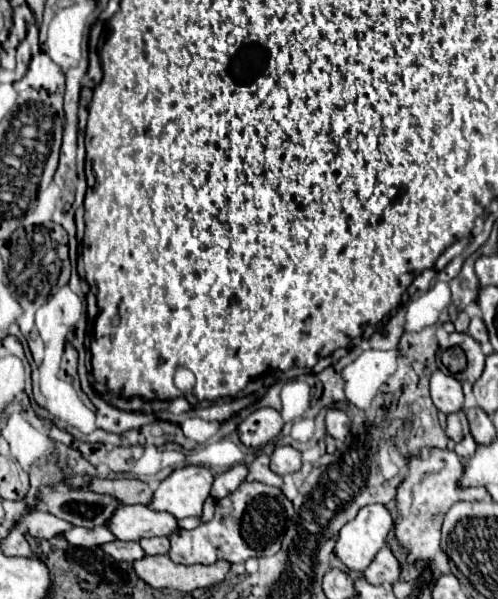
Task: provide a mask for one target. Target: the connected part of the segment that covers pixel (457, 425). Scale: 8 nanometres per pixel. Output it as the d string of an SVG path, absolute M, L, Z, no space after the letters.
M455 411L455 413L447 415L447 435L455 443L459 443L465 435L469 435L469 421L463 411Z

